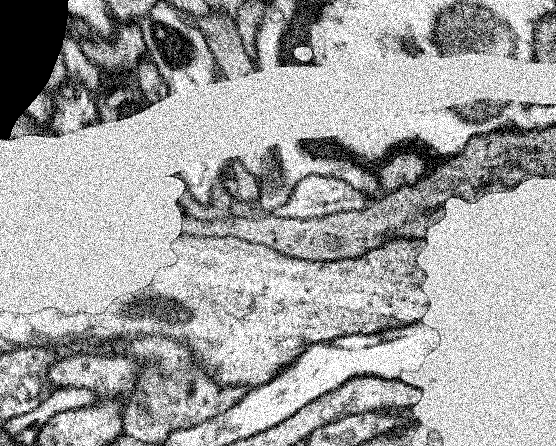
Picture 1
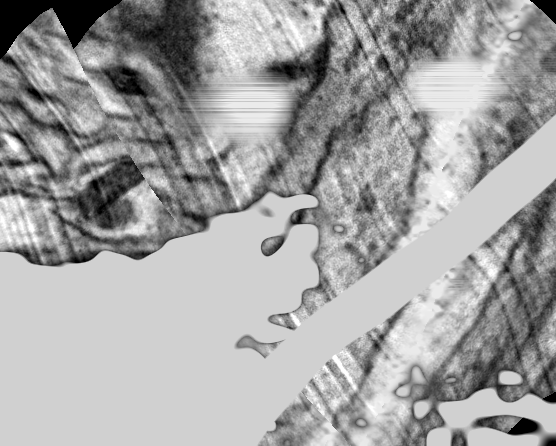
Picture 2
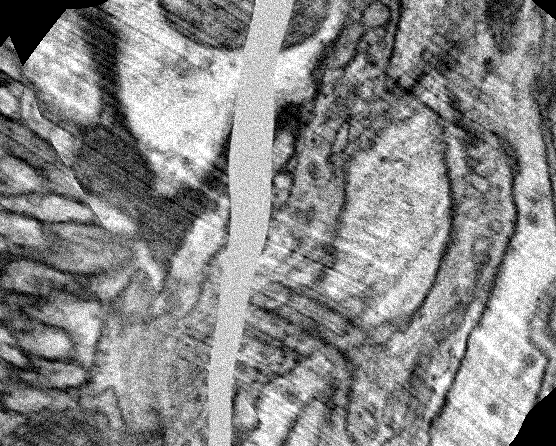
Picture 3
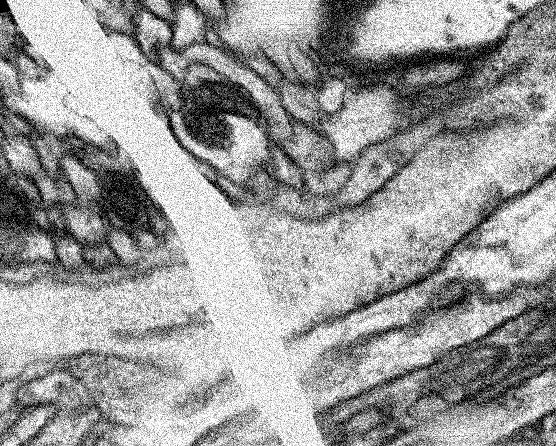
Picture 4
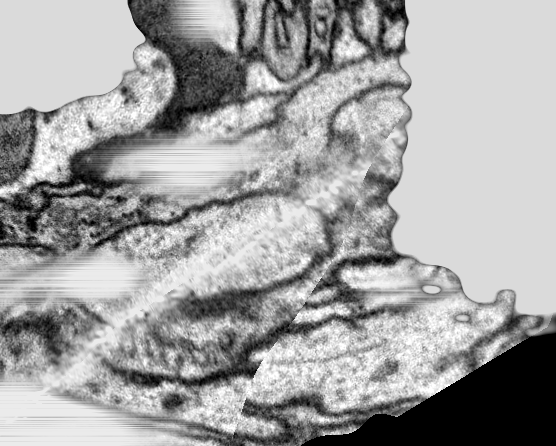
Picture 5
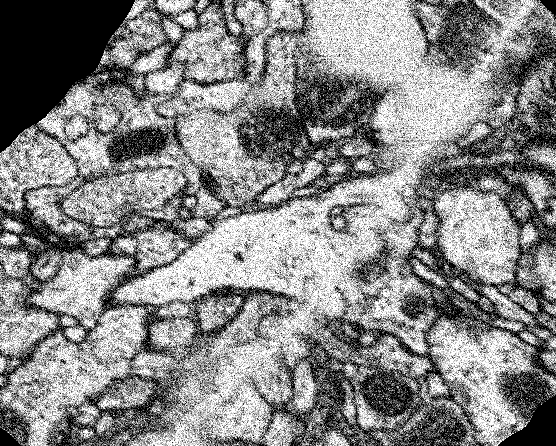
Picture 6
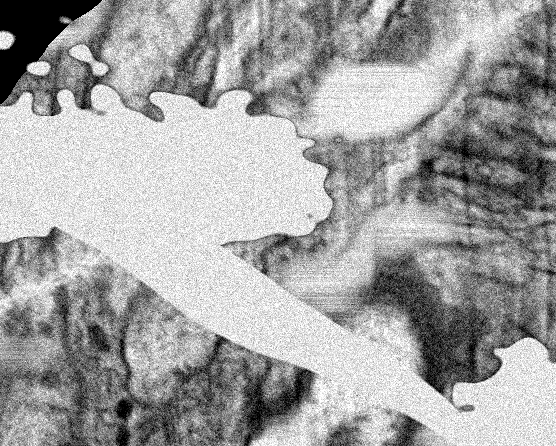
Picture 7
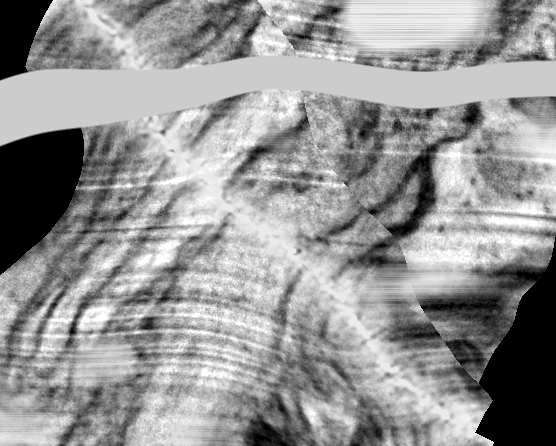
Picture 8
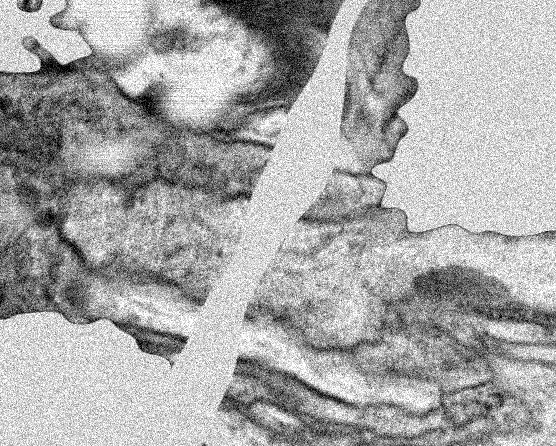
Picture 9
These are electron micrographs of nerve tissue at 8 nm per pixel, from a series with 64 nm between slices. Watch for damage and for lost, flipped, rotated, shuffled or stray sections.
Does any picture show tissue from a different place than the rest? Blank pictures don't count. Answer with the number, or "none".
6

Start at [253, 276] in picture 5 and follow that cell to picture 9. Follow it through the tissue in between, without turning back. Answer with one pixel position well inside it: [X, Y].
[331, 277]

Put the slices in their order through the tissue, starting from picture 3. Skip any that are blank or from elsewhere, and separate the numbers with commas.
3, 5, 7, 9, 1, 8, 2, 4

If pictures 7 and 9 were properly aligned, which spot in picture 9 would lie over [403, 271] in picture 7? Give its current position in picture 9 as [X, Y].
[353, 111]

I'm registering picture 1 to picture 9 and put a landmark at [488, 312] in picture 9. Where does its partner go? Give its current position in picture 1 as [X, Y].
[123, 340]

